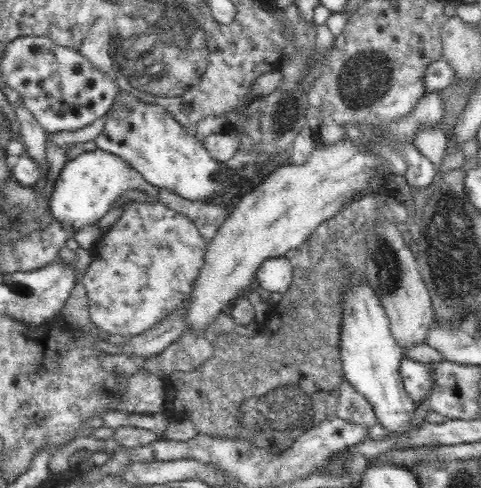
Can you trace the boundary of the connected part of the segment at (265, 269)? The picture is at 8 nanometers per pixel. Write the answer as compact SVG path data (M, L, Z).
M288 255L265 258L255 276L259 286L272 292L285 293L293 279L293 264Z

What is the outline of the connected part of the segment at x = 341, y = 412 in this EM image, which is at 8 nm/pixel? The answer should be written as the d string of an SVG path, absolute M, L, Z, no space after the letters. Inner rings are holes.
M346 378L339 384L339 400L335 407L336 415L342 419L370 425L378 423L373 403L364 395L354 389Z

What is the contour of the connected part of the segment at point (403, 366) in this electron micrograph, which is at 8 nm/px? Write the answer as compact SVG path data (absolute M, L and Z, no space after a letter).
M404 358L398 368L398 377L402 381L408 399L419 403L426 396L430 388L427 365Z

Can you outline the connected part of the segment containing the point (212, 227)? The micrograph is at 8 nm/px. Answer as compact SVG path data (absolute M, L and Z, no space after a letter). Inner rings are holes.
M158 188L158 205L185 214L196 223L206 242L212 242L220 232L224 222L230 218L228 202L220 198L202 197L190 199L172 192L167 188Z

